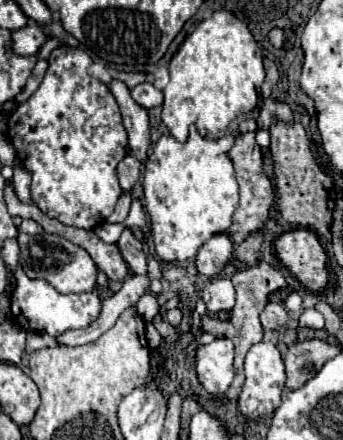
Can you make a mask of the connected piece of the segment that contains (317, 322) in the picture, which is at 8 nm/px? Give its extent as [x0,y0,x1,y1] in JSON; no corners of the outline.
[299,309,323,329]

